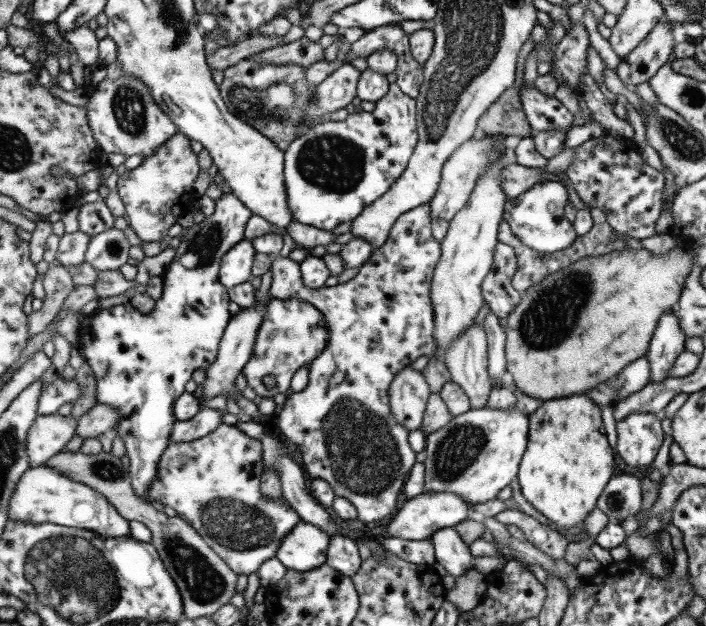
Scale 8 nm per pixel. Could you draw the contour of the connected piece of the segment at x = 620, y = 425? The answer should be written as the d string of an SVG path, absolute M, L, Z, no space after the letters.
M649 412L629 414L615 424L616 450L625 466L641 468L655 458L664 436L660 416Z

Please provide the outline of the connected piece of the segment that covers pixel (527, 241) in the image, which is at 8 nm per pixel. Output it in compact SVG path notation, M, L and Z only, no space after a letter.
M546 181L531 186L529 190L523 191L523 194L507 199L503 206L502 217L513 236L525 246L539 254L554 253L566 249L576 237L572 222L569 222L564 216L566 204L565 187L559 182Z

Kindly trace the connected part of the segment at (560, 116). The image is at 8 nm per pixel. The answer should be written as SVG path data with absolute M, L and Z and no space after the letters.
M520 85L519 99L523 114L531 134L543 130L567 129L573 121L573 115L554 97L544 95L535 89L535 85Z

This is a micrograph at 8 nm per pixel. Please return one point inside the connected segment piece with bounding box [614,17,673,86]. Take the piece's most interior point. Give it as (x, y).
(638, 66)

